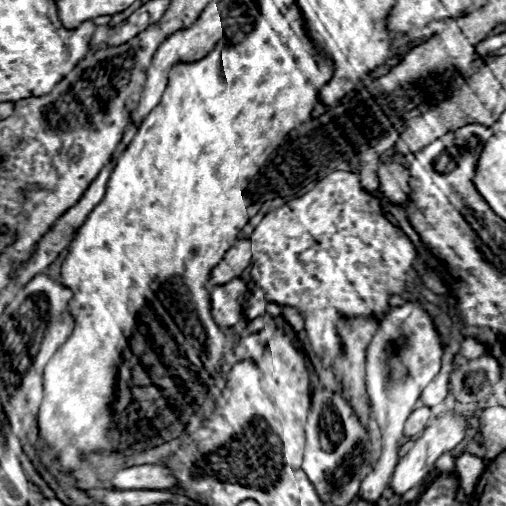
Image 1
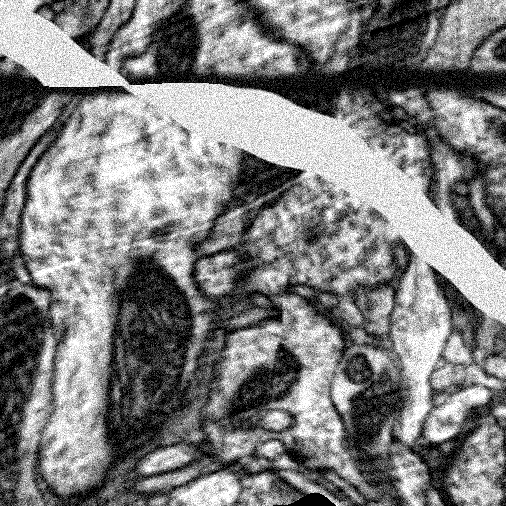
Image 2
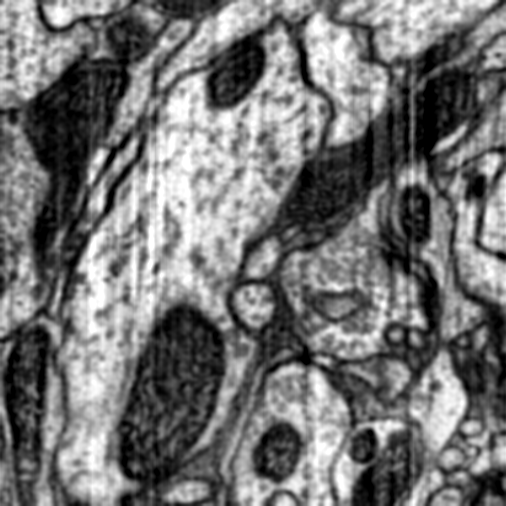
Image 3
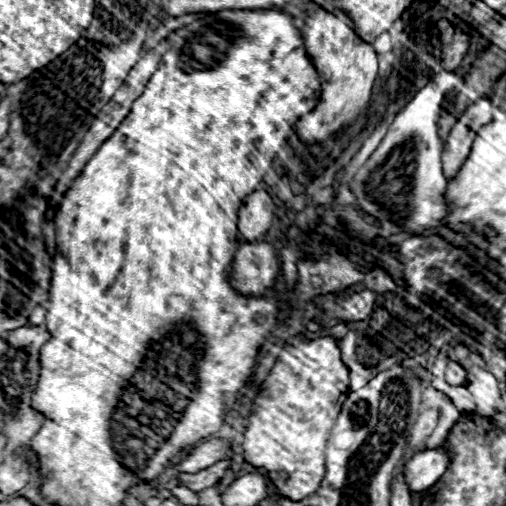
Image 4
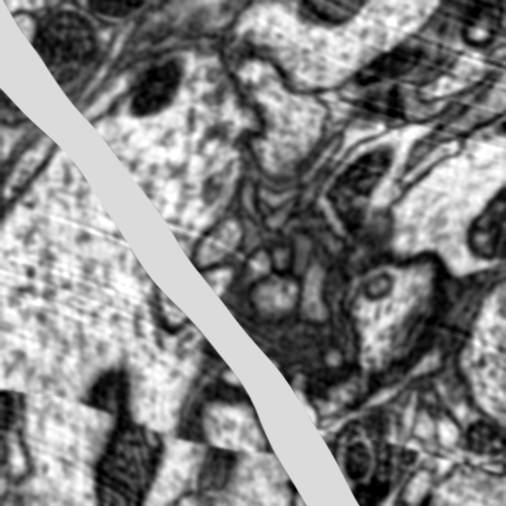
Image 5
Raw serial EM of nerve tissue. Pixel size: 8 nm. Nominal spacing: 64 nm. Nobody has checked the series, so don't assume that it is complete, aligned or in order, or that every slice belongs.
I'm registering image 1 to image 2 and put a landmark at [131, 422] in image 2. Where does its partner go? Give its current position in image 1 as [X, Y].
[125, 434]

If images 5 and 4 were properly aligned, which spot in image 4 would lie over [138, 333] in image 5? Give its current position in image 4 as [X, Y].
[210, 298]

